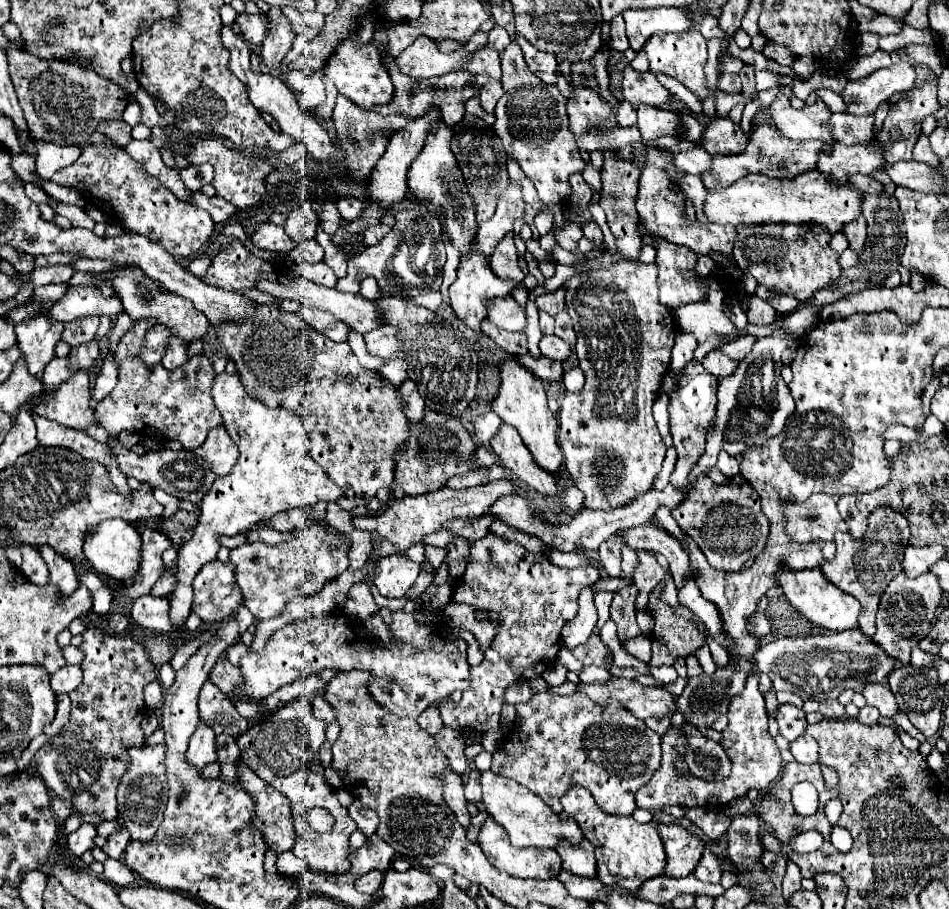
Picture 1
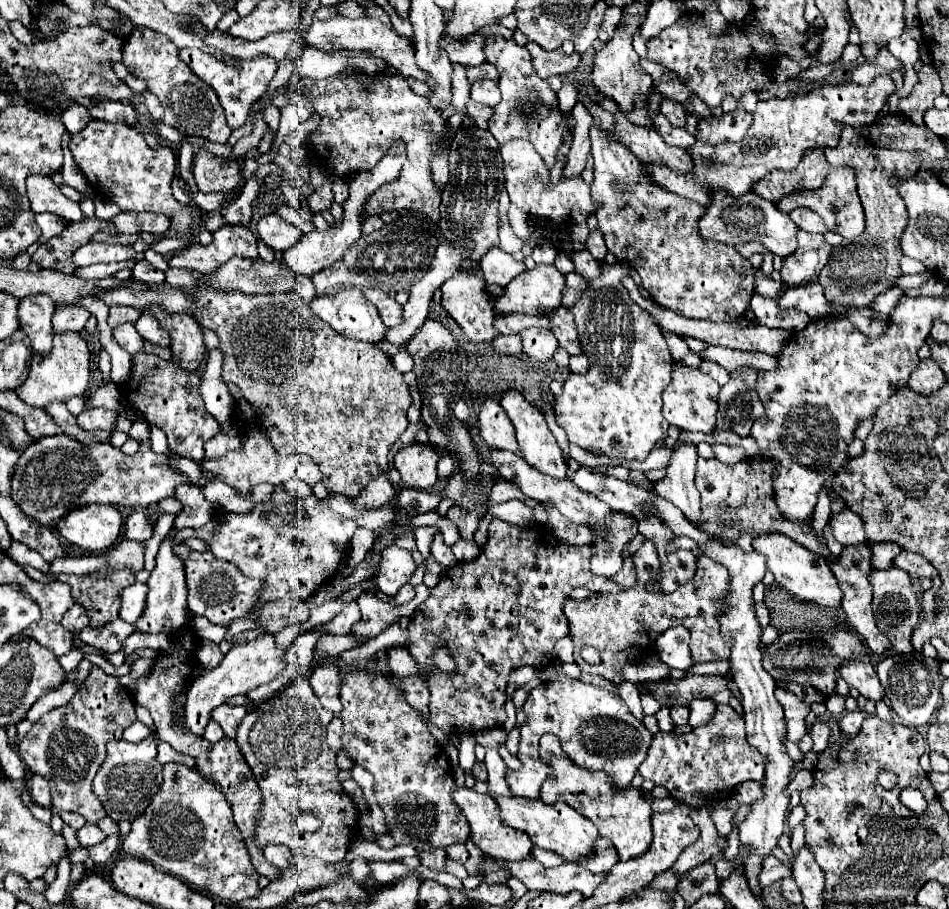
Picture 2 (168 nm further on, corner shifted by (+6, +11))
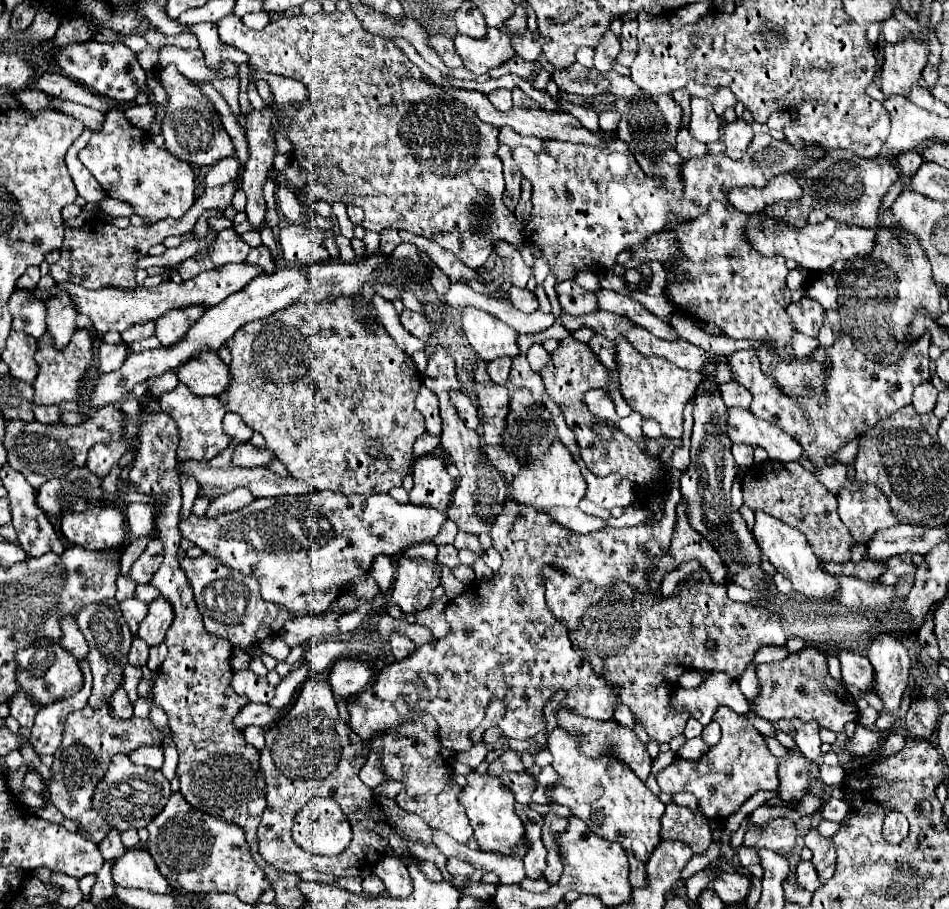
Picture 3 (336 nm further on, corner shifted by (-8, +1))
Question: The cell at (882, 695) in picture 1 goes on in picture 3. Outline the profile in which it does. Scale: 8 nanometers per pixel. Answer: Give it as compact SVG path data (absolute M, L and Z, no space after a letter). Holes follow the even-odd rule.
M843 650L839 654L839 660L841 660L841 676L845 684L857 686L861 690L871 690L871 686L875 684L875 670L865 656Z

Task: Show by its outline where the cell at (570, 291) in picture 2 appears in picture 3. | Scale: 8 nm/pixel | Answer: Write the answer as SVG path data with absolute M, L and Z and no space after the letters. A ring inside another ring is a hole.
M605 288L597 290L595 296L599 298L599 310L607 310L607 312L613 312L613 314L619 314L619 316L627 316L637 326L649 330L657 338L663 338L663 340L677 340L679 338L677 330L671 324L657 318L653 312L649 312L637 300L633 300L625 294L619 294L615 290L605 290Z

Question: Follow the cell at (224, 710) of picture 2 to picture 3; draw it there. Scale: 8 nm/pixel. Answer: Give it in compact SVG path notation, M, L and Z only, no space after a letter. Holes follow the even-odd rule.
M247 726L247 728L243 730L243 738L245 738L245 742L247 742L249 746L257 748L257 750L261 750L263 744L265 744L263 734L265 734L265 730L259 728L259 726Z

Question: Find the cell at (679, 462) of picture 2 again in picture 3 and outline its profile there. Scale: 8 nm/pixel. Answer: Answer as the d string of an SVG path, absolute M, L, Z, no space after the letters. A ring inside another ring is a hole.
M683 500L677 504L677 528L671 542L671 556L675 558L677 568L683 560L697 558L717 584L721 584L727 576L727 570L723 570L723 560L715 554L715 548L699 532L695 532L693 526L689 526L687 514L683 514Z

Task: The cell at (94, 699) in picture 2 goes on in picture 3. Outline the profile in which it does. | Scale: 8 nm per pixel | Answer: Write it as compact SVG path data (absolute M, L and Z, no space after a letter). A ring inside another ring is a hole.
M103 702L99 710L91 710L89 706L77 712L71 712L65 722L63 730L63 742L55 752L55 760L51 766L51 780L49 780L49 798L53 806L69 820L73 820L81 834L87 836L91 842L101 842L111 826L99 818L99 814L91 808L91 798L95 794L95 786L99 784L99 778L107 772L111 756L115 754L131 754L141 744L163 744L163 736L155 726L149 722L149 718L129 718L121 720L111 714L109 702Z

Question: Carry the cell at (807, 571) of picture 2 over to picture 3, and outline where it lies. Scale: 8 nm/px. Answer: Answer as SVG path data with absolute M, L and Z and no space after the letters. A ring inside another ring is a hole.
M759 510L759 512L755 512L753 536L755 536L755 542L761 548L763 556L775 566L777 572L781 572L793 584L795 592L801 592L803 596L817 598L817 600L833 600L835 594L839 594L839 580L833 574L823 570L821 560L813 554L811 546L807 544L805 536L799 530L795 530L795 528L787 526L785 522Z

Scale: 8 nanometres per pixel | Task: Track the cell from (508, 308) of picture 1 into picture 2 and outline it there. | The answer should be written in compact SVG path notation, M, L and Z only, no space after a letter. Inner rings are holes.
M539 264L533 270L525 270L517 276L497 298L497 310L501 314L531 314L541 310L553 310L561 306L561 294L565 290L565 276L555 266Z

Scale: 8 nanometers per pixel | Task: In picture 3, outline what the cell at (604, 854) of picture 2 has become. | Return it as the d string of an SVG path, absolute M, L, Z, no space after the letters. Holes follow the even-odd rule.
M627 854L627 856L629 856L629 870L631 870L629 882L633 888L639 888L645 884L645 864L639 862L633 854Z

